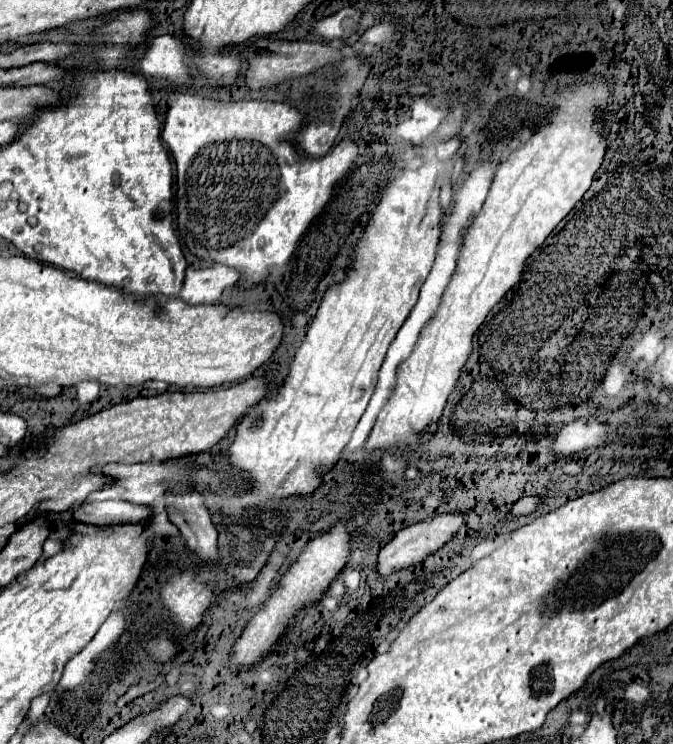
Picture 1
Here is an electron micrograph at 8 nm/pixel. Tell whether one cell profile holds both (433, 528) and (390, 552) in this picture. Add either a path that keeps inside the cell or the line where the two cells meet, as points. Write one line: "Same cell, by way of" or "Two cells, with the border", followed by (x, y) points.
Same cell, by way of (399, 542)

